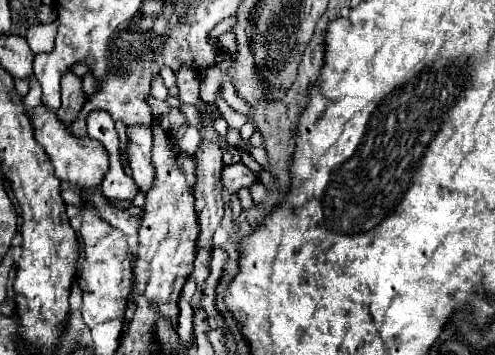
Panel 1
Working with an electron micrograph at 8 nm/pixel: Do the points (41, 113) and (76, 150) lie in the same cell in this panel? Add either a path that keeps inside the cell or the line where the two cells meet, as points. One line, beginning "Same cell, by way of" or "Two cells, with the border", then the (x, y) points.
Same cell, by way of (54, 131)

